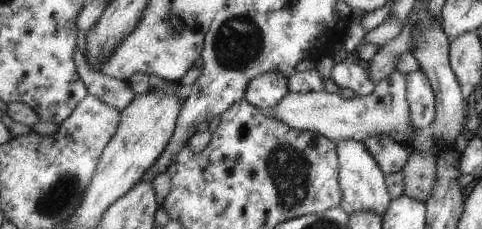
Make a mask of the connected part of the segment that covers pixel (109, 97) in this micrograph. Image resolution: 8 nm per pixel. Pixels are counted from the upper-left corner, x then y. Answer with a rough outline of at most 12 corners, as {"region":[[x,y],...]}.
{"region":[[77,51],[89,94],[125,110],[137,98],[129,80],[101,74]]}

